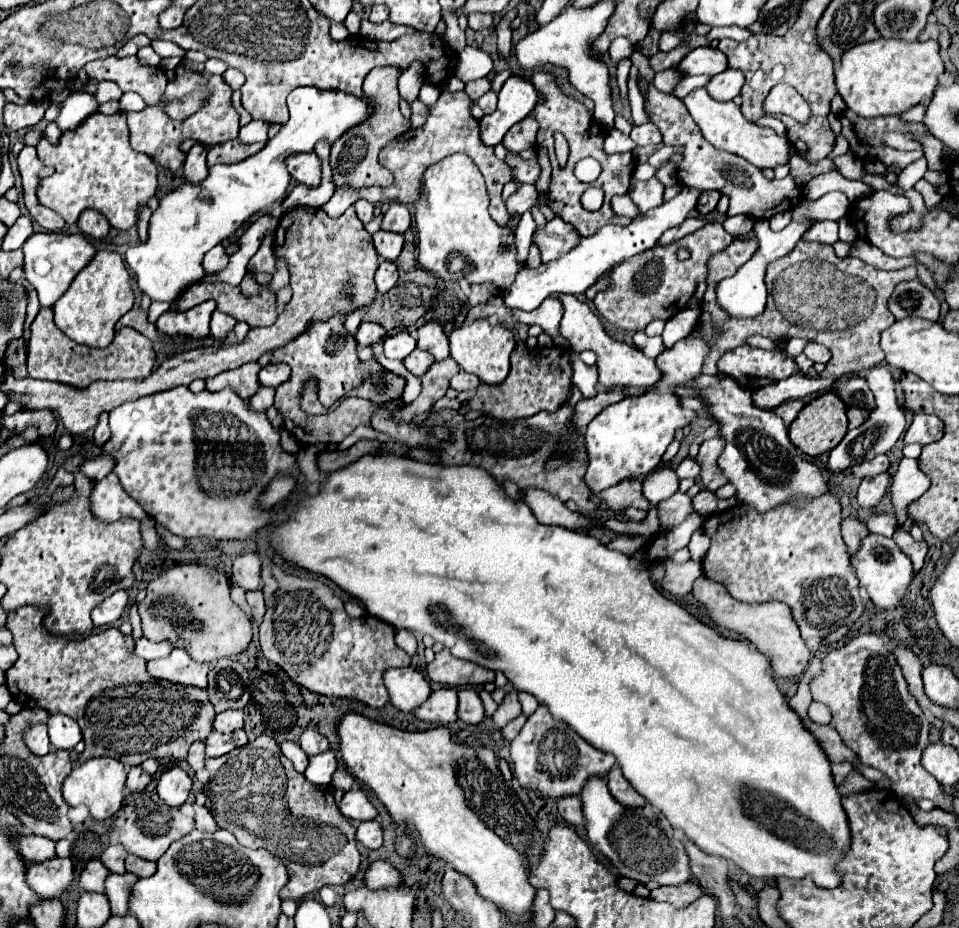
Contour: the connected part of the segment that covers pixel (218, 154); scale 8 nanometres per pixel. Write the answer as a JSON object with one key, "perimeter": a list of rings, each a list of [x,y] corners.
{"perimeter":[[[233,138],[231,142],[223,142],[223,144],[211,146],[209,154],[207,154],[207,164],[209,166],[215,166],[219,162],[223,162],[223,164],[235,164],[235,162],[241,162],[241,160],[249,158],[251,154],[259,152],[263,146],[265,146],[265,142],[243,144],[239,138]]]}

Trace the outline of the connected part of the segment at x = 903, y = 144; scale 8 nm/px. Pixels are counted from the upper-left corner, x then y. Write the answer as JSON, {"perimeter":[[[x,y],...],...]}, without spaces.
{"perimeter":[[[885,132],[885,134],[881,136],[881,142],[883,142],[885,146],[895,148],[895,150],[922,149],[922,145],[918,141],[907,138],[907,136],[901,134],[901,132]]]}

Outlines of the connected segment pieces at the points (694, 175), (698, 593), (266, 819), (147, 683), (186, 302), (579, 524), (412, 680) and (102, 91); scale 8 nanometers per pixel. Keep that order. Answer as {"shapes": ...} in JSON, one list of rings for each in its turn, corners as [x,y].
{"shapes":[[[[653,84],[647,86],[645,112],[649,120],[663,132],[663,142],[667,146],[683,146],[683,162],[677,164],[677,180],[689,188],[719,190],[721,194],[729,196],[729,216],[747,214],[757,220],[767,220],[777,212],[795,208],[803,198],[803,190],[793,182],[791,176],[783,180],[767,180],[763,172],[753,164],[747,164],[747,160],[725,150],[717,150],[713,144],[709,144],[699,132],[699,126],[687,112],[685,104],[671,94],[659,92]]],[[[699,576],[695,580],[693,598],[707,608],[709,618],[717,626],[745,636],[759,652],[763,652],[769,658],[771,668],[777,676],[795,678],[795,676],[803,674],[805,666],[809,664],[811,652],[807,650],[803,638],[799,636],[799,628],[797,628],[795,620],[791,618],[791,610],[787,608],[787,604],[783,604],[783,602],[761,602],[761,604],[739,602],[727,592],[727,588],[723,588],[723,584],[713,582],[705,576]]],[[[259,736],[255,742],[249,742],[221,758],[209,758],[211,772],[211,790],[207,792],[207,810],[215,816],[217,826],[229,830],[239,844],[247,848],[265,848],[275,858],[279,858],[289,874],[287,886],[279,892],[281,898],[301,900],[311,892],[317,892],[323,886],[337,886],[351,880],[359,870],[359,850],[355,842],[355,828],[335,806],[331,786],[315,786],[305,780],[295,768],[291,770],[285,764],[285,756],[279,752],[279,744],[271,736]]],[[[21,606],[7,612],[7,628],[13,632],[13,644],[19,652],[19,660],[5,672],[7,688],[15,702],[23,708],[43,708],[47,712],[63,712],[71,716],[83,734],[85,752],[77,762],[95,756],[111,756],[125,766],[137,766],[147,758],[157,760],[185,760],[187,748],[195,740],[205,740],[213,732],[215,710],[203,690],[203,700],[197,702],[197,688],[183,688],[171,682],[155,680],[147,676],[145,660],[133,652],[133,636],[121,634],[117,628],[107,628],[99,634],[91,634],[81,640],[67,640],[49,634],[43,626],[45,610],[37,606]]],[[[251,272],[255,276],[255,282],[261,286],[261,292],[255,296],[245,296],[241,292],[239,286],[231,286],[225,282],[195,282],[191,286],[187,286],[179,298],[177,298],[177,310],[185,312],[205,300],[215,300],[217,308],[229,316],[233,316],[235,320],[245,320],[251,328],[255,326],[271,326],[277,320],[277,304],[275,304],[275,292],[271,290],[271,274],[267,272]]],[[[527,488],[527,490],[523,490],[523,500],[533,510],[535,518],[541,524],[559,524],[559,526],[571,528],[571,530],[591,528],[591,520],[589,518],[585,518],[579,512],[567,510],[565,504],[557,496],[551,496],[545,490]]],[[[411,666],[385,670],[383,682],[387,686],[391,704],[403,712],[413,712],[431,694],[429,682]]],[[[107,80],[107,82],[99,82],[97,84],[97,92],[93,96],[97,98],[97,104],[105,104],[105,102],[111,102],[111,100],[119,100],[121,98],[121,90],[119,90],[117,84],[111,84]]]]}

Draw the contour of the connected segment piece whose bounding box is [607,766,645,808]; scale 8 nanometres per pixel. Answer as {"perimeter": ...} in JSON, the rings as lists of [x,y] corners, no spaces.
{"perimeter":[[[613,766],[613,770],[607,774],[607,784],[611,794],[625,806],[645,806],[645,798],[625,780],[625,776],[621,776],[619,766]]]}

